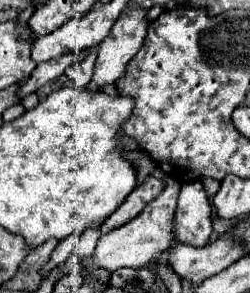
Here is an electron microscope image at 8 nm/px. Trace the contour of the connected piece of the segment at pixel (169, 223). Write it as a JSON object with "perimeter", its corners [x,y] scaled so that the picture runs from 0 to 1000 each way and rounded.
{"perimeter":[[[664,604],[656,625],[664,625],[664,645],[648,652],[648,666],[632,666],[608,693],[592,693],[584,713],[552,734],[552,747],[528,747],[496,775],[472,775],[424,802],[400,802],[384,857],[376,857],[376,898],[392,911],[432,918],[440,932],[488,911],[520,911],[520,918],[608,911],[624,904],[632,877],[704,829],[696,727],[704,727],[720,625],[704,625],[704,611],[680,611],[680,604]]]}

